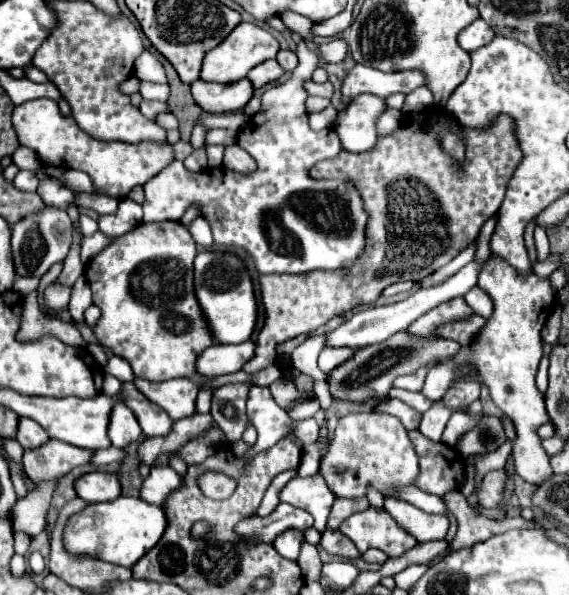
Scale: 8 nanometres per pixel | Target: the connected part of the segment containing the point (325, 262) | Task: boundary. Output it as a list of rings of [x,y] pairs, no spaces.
[[[304,40],[298,42],[296,54],[300,64],[292,72],[292,78],[280,86],[272,86],[262,94],[262,108],[266,112],[252,116],[238,134],[236,144],[256,160],[256,172],[248,176],[228,168],[190,172],[184,168],[184,164],[170,164],[144,184],[146,224],[180,220],[190,204],[200,204],[202,216],[212,226],[214,242],[222,246],[244,248],[262,274],[304,274],[314,270],[352,268],[352,264],[364,254],[368,212],[364,212],[364,200],[360,198],[360,192],[352,180],[314,180],[308,174],[308,170],[322,158],[338,156],[342,152],[342,144],[336,130],[310,130],[302,100],[302,94],[306,94],[302,88],[302,78],[310,78],[318,64],[310,60],[310,50]]]

